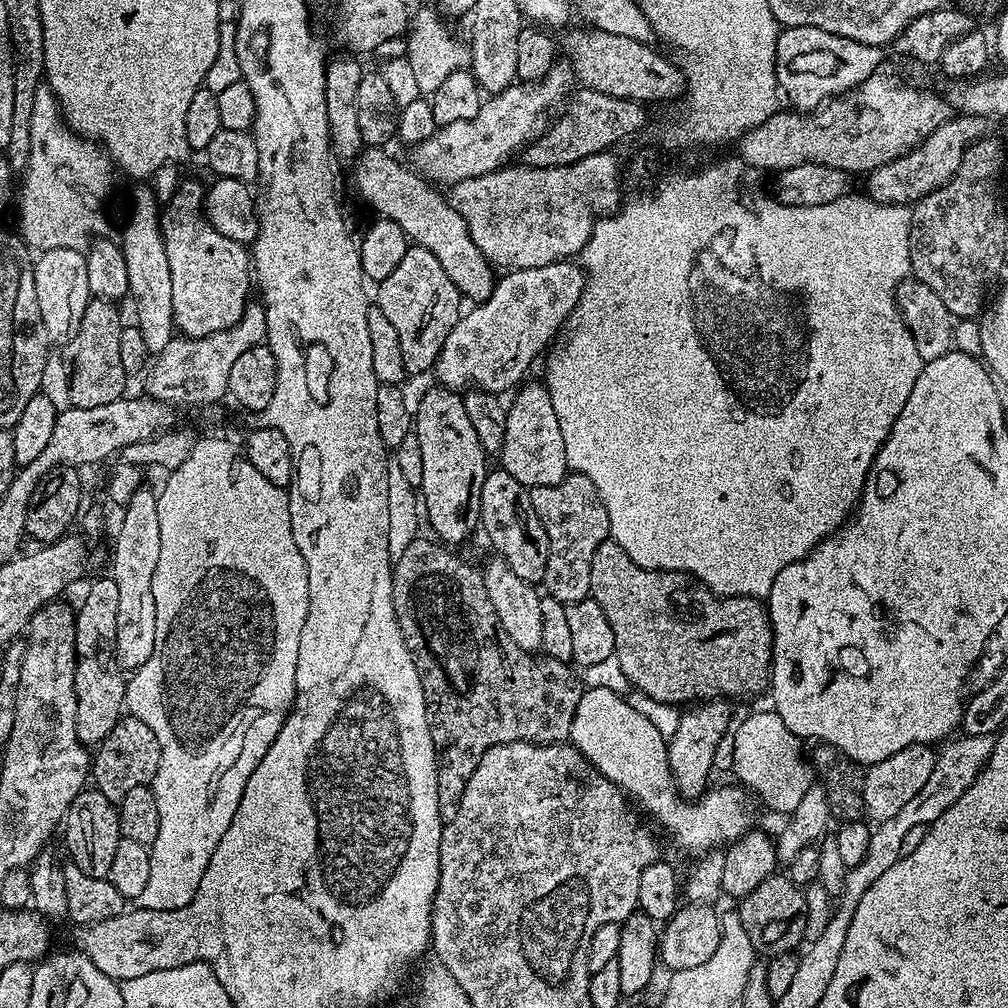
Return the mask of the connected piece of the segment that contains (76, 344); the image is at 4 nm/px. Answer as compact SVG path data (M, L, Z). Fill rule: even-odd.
M92 298L86 306L85 313L81 318L81 325L72 341L63 345L64 360L68 363L68 396L73 405L78 408L89 408L90 406L106 406L106 402L114 402L125 395L124 379L126 373L122 366L122 354L118 351L120 341L120 312L111 300Z

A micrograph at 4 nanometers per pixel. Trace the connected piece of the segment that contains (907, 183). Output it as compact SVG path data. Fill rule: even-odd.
M960 114L955 118L948 119L945 124L938 126L938 130L934 130L934 134L930 138L926 138L926 142L922 142L914 150L910 150L910 154L902 154L902 158L894 158L894 162L886 162L886 166L878 166L874 171L867 173L868 189L866 189L866 195L868 199L877 200L880 204L911 206L922 198L926 198L926 194L938 190L955 174L968 146L987 135L986 124L988 124L988 120L984 116L965 116Z

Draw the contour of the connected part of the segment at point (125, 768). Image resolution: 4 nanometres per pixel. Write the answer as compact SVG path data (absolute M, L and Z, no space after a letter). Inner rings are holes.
M124 714L120 716L116 721L116 725L107 729L106 735L108 735L108 737L101 742L100 749L97 750L96 756L94 752L94 759L90 764L90 776L91 779L96 779L95 787L104 797L107 798L107 800L119 802L119 800L126 794L126 790L134 790L134 786L142 786L143 784L151 785L152 781L155 780L156 771L160 769L160 747L158 746L158 738L154 738L154 730L150 730L150 726L146 726L146 722L142 722L138 717L131 714Z

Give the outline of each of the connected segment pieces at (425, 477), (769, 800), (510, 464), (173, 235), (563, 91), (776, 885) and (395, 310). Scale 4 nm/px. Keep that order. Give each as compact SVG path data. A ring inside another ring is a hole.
M435 386L420 400L420 405L414 408L414 431L422 446L422 482L418 487L422 497L422 512L428 515L428 524L437 532L445 545L460 544L472 531L477 531L480 523L480 499L482 498L482 482L486 471L486 454L478 442L478 434L474 434L474 425L466 418L464 397L459 391Z
M774 710L767 711L756 712L735 727L732 772L739 779L737 781L754 796L758 795L766 807L786 816L802 802L806 790L814 783L814 773L805 755L802 756L801 739Z
M524 382L515 389L512 404L507 405L508 417L506 418L506 438L504 447L498 453L499 467L505 468L518 482L531 490L538 486L554 486L562 482L569 475L570 469L566 458L566 442L562 438L562 426L558 426L558 414L554 414L554 402L550 402L550 394L543 383L528 384Z
M184 180L172 192L168 205L160 212L160 233L164 239L166 262L170 262L171 298L173 316L177 329L186 336L209 336L237 324L244 307L250 303L248 287L254 284L250 275L250 252L245 245L218 234L204 216L204 194L206 188L196 180Z
M557 62L546 78L535 80L533 84L517 82L506 90L489 95L474 118L439 125L432 136L411 149L411 163L415 171L436 186L451 186L466 178L495 172L497 168L505 167L519 148L520 151L527 149L533 140L543 134L550 123L548 111L556 107L559 109L573 88L571 64Z
M773 874L768 876L750 894L739 901L738 915L744 923L750 942L761 957L771 958L778 954L796 952L805 943L806 898L804 888L789 880L787 875Z
M410 246L406 254L402 254L402 262L398 262L392 273L379 281L377 288L380 289L376 296L374 292L375 307L386 314L387 320L398 333L407 375L412 377L419 372L431 373L450 330L454 330L462 315L462 297L454 282L450 282L450 274L442 270L442 262L438 262L430 250Z

